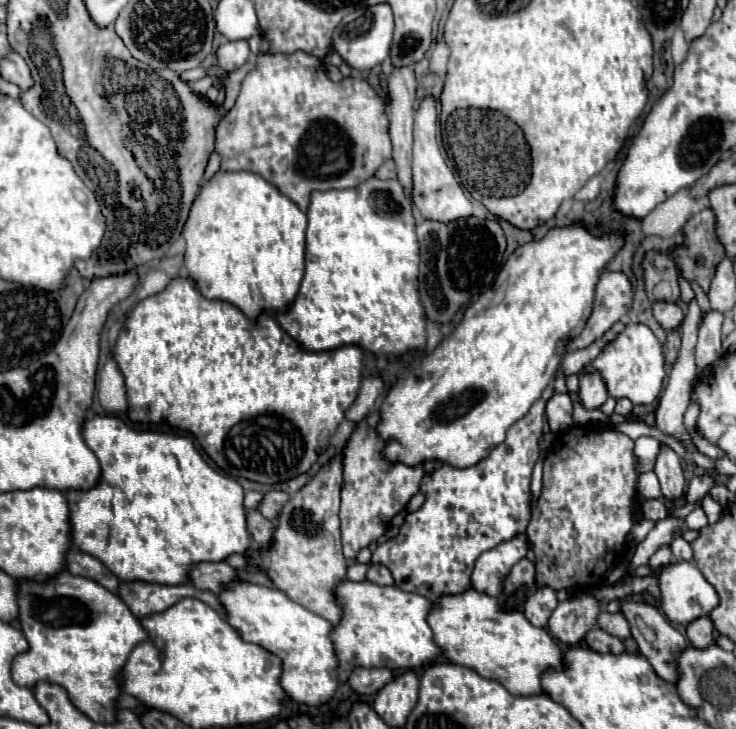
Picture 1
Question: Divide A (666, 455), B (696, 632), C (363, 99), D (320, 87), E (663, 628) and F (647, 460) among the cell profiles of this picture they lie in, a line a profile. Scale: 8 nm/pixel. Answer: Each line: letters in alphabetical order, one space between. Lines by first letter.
A
B
C D
E
F

